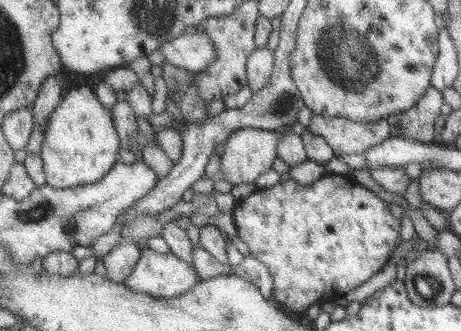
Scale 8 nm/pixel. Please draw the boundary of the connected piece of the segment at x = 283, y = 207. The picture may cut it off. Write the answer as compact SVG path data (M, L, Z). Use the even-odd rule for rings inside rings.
M328 174L327 177L322 177L309 185L298 184L290 178L289 181L279 182L274 187L258 189L248 195L248 197L235 198L235 206L232 213L236 227L239 229L240 239L250 248L250 256L264 263L272 274L272 298L274 301L280 302L280 305L284 306L285 309L294 312L305 313L310 305L335 302L336 299L344 296L351 289L358 287L360 283L364 283L366 279L370 279L374 273L382 271L382 267L388 263L390 253L392 253L392 249L394 249L394 245L398 243L398 237L400 237L400 233L398 233L400 221L390 213L388 203L382 201L376 193L372 193L366 187L358 185L358 182L354 179L342 175Z

